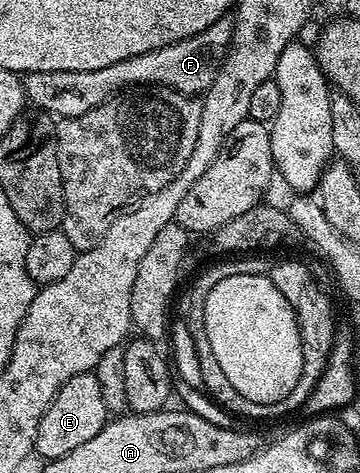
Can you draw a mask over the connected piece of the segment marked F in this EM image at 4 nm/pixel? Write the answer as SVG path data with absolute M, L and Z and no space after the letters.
M224 17L193 37L185 37L156 51L129 57L125 61L117 61L117 65L105 65L105 69L29 71L22 76L23 91L30 106L40 107L59 119L81 117L81 113L97 109L97 105L101 105L105 100L113 99L128 89L138 88L135 87L138 83L151 83L147 85L158 85L168 91L180 91L183 95L199 97L213 85L219 66L226 59L227 51L231 47L234 32L234 22Z

